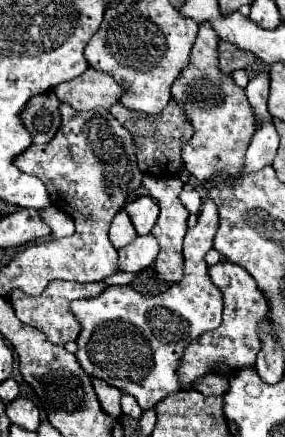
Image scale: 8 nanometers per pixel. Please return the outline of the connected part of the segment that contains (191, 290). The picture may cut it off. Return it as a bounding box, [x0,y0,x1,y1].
[70,200,222,410]

